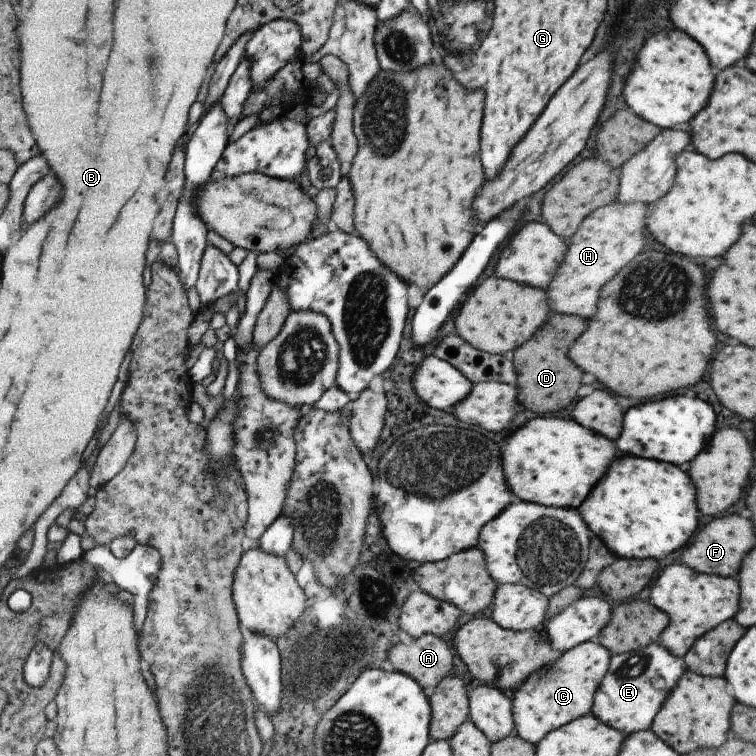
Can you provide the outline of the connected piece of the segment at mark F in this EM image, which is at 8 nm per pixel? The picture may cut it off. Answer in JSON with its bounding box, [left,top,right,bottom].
[681,514,755,579]

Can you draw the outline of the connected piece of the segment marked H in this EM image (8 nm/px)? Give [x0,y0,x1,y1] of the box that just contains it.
[545,202,647,319]

